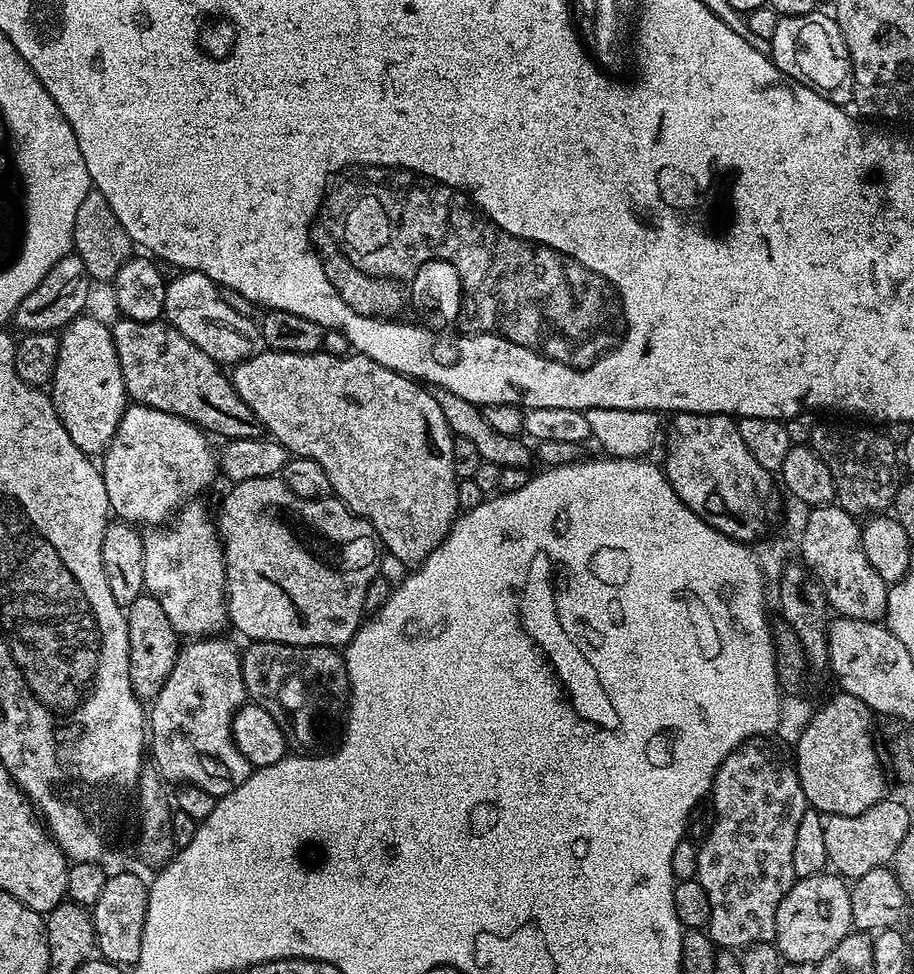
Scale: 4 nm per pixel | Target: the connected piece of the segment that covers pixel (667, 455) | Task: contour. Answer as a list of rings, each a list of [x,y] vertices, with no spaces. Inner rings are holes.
[[[677,412],[671,420],[672,425],[666,428],[668,449],[664,452],[662,467],[674,494],[678,494],[698,518],[731,540],[759,541],[764,511],[776,500],[777,481],[773,473],[766,471],[758,458],[746,450],[739,423],[722,412]]]

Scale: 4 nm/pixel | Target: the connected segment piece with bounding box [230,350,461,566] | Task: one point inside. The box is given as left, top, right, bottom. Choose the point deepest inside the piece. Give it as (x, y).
(385, 445)

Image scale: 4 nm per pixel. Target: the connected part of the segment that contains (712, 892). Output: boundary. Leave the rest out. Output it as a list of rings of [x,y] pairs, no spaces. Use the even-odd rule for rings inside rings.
[[[757,738],[747,744],[742,744],[736,748],[722,761],[715,769],[716,777],[710,784],[710,800],[712,796],[711,811],[714,813],[712,828],[699,845],[698,870],[694,873],[694,878],[706,890],[706,898],[710,898],[710,922],[706,932],[716,946],[724,950],[743,950],[749,948],[751,944],[767,944],[775,941],[776,938],[776,915],[778,906],[782,898],[790,891],[798,877],[794,874],[794,834],[798,831],[798,822],[802,822],[802,814],[806,810],[806,801],[802,782],[796,773],[796,762],[791,751],[788,752],[780,744],[767,744],[769,741],[764,738]]]

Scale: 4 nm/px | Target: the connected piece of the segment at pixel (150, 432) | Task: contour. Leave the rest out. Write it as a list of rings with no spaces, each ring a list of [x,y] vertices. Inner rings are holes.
[[[129,403],[122,414],[122,422],[118,422],[118,430],[114,430],[114,438],[102,454],[109,509],[129,524],[167,525],[179,509],[195,501],[199,497],[196,495],[206,491],[211,486],[212,479],[218,476],[218,456],[214,448],[212,452],[212,444],[208,439],[209,433],[197,424],[191,424],[188,420],[166,414],[162,410],[154,410],[145,404]]]

